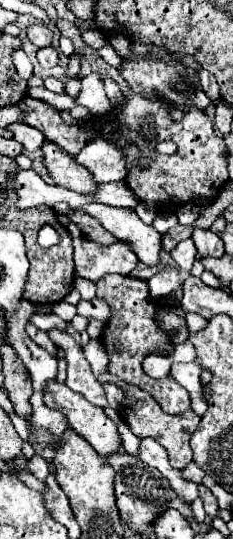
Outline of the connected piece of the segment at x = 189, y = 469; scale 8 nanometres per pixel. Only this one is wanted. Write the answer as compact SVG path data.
M191 461L191 465L187 465L187 467L181 471L181 477L185 477L187 481L193 481L193 483L201 483L203 477L205 477L205 473L201 471L201 467L199 467L195 461Z

